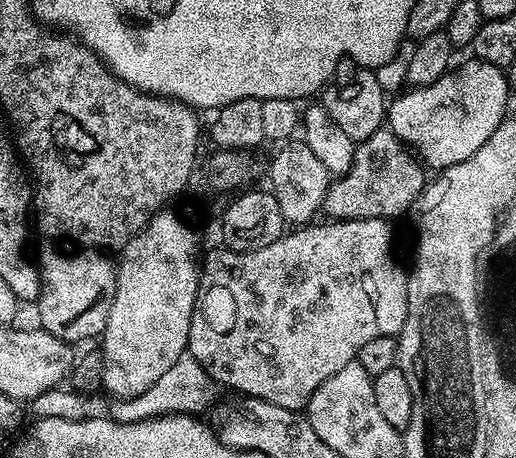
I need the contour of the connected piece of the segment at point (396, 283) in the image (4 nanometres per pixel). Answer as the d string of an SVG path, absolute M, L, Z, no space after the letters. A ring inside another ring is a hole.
M366 218L365 220L333 220L331 222L312 222L307 226L297 227L295 230L285 231L284 235L278 238L278 242L270 242L270 246L262 246L253 252L233 252L231 250L219 250L220 252L212 252L208 257L203 257L202 267L199 269L200 285L196 291L196 301L194 302L194 310L192 311L192 321L190 322L190 334L188 335L188 351L187 355L192 356L202 366L202 370L206 370L206 374L210 374L210 378L215 380L217 385L233 388L233 393L240 396L253 396L254 398L262 398L266 402L274 402L274 406L282 406L293 410L300 410L308 403L308 399L314 394L314 390L318 386L322 386L322 382L326 382L326 378L330 378L330 374L338 374L338 370L342 370L342 366L353 363L358 354L358 350L362 350L362 346L366 346L366 342L371 342L373 338L382 338L383 336L399 337L402 326L406 322L406 310L408 309L408 274L405 265L400 265L400 260L396 257L396 248L392 245L392 227L393 225L387 220L379 220L378 218Z

